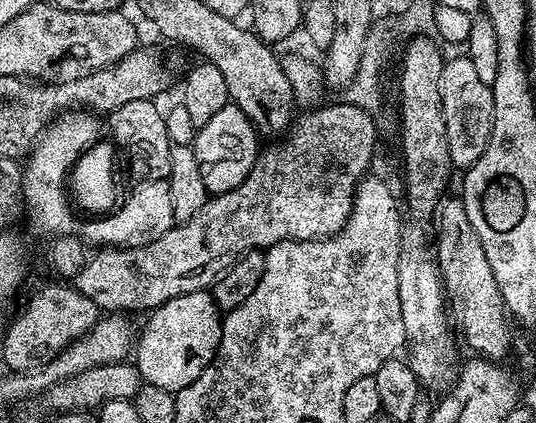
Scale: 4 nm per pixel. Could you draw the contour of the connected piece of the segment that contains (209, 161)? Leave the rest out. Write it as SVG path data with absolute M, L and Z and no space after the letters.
M228 102L209 118L205 126L196 131L195 136L192 148L197 154L197 164L207 192L219 195L236 189L248 177L259 153L259 134L248 116L237 105Z

